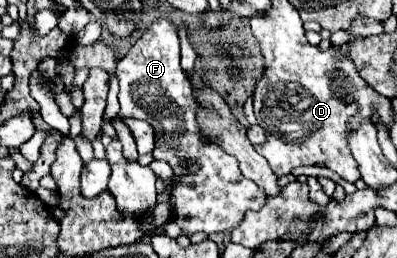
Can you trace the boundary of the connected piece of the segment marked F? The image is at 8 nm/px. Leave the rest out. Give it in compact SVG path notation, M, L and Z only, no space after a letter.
M159 19L155 25L151 25L151 27L143 33L143 37L141 37L141 39L139 39L139 41L137 41L129 51L127 51L127 55L117 63L115 77L119 79L119 87L121 87L121 91L119 91L121 115L123 115L123 117L139 117L139 119L149 121L149 125L153 125L153 131L155 131L155 149L153 149L153 159L161 159L161 161L167 161L167 163L179 163L179 167L181 167L181 161L183 161L183 159L193 161L193 163L189 163L187 167L183 167L183 169L187 171L185 175L173 175L173 185L171 185L171 191L169 191L169 203L171 203L171 209L173 209L173 215L175 215L175 223L181 227L183 235L191 237L191 235L197 233L197 231L205 231L205 233L233 231L233 229L235 229L235 227L245 219L245 213L247 213L247 211L257 211L257 209L261 209L261 205L265 205L267 197L265 197L265 191L263 191L259 185L253 185L253 181L249 181L247 177L243 177L243 173L239 171L239 161L237 161L233 155L225 153L225 151L221 149L221 145L217 145L215 141L209 141L209 139L203 137L203 133L201 133L201 129L199 129L199 125L197 125L197 109L201 109L201 107L197 105L197 99L193 97L191 83L189 83L189 79L185 77L185 73L183 73L183 69L181 69L181 65L179 65L179 59L181 59L181 55L179 55L179 37L177 37L177 29L175 29L175 25L171 25L167 19Z

